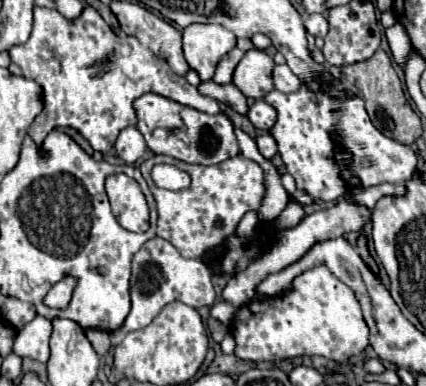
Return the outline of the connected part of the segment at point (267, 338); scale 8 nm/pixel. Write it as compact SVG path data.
M318 266L298 276L292 284L292 290L288 290L282 296L252 300L246 306L242 306L234 316L232 332L236 338L236 356L248 362L276 362L296 356L324 356L342 364L350 356L360 354L368 346L370 336L354 292L336 276L332 276L324 266Z

